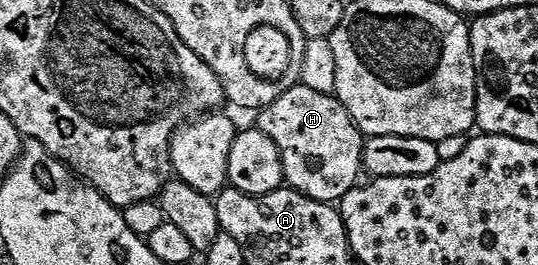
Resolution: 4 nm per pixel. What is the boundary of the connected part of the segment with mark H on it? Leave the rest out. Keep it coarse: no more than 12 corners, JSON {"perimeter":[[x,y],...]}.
{"perimeter":[[302,82],[265,108],[290,189],[338,203],[366,137],[336,96]]}

